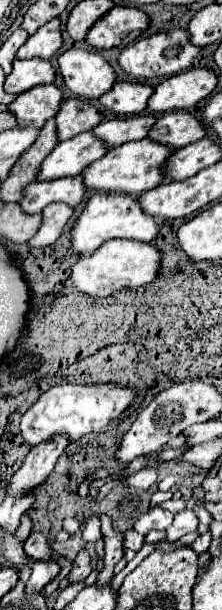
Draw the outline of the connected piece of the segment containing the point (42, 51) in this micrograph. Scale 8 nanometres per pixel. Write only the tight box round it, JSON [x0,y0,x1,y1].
[16,18,62,58]

